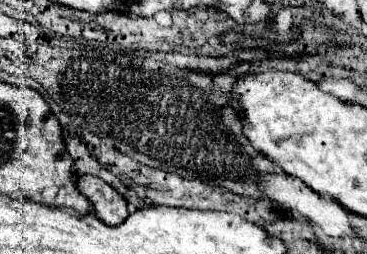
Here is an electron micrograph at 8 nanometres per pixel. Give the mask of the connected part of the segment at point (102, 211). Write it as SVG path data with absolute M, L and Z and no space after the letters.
M81 175L75 181L77 189L91 201L93 213L107 225L119 225L127 219L127 201L103 179Z

